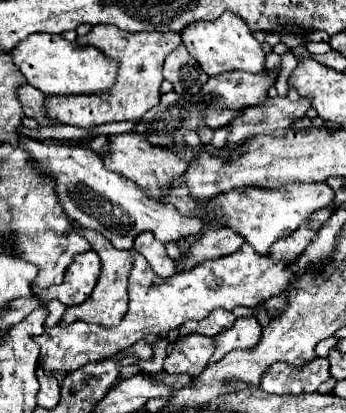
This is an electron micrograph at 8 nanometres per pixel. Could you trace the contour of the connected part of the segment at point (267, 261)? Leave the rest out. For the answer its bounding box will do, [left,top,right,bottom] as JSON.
[35,228,315,374]

